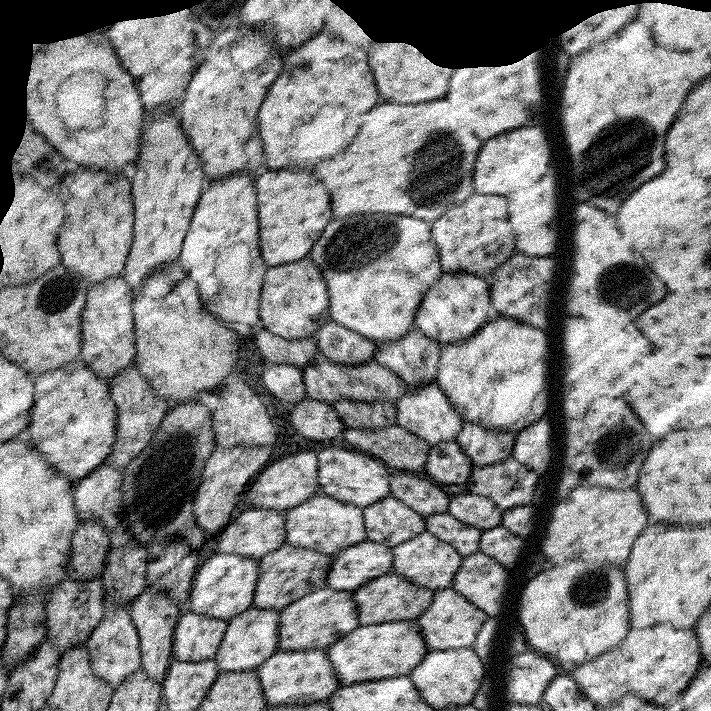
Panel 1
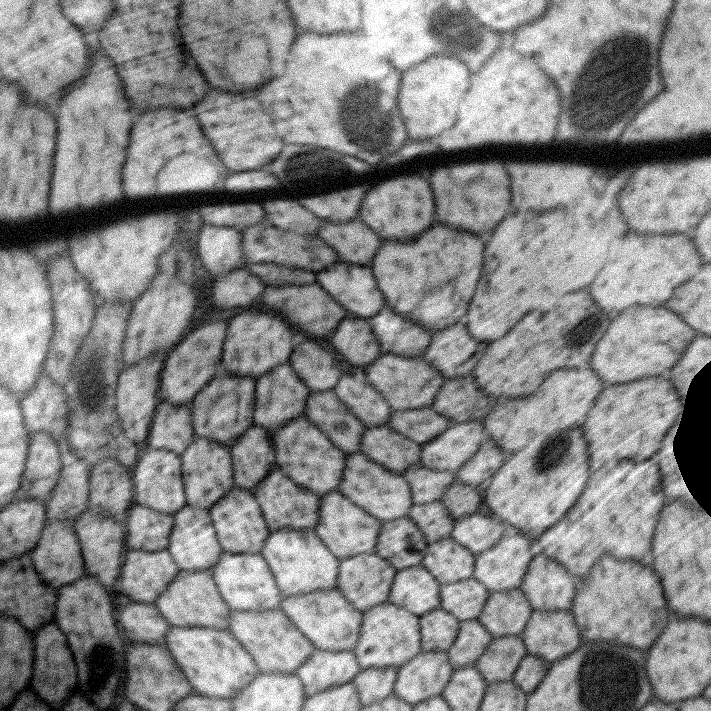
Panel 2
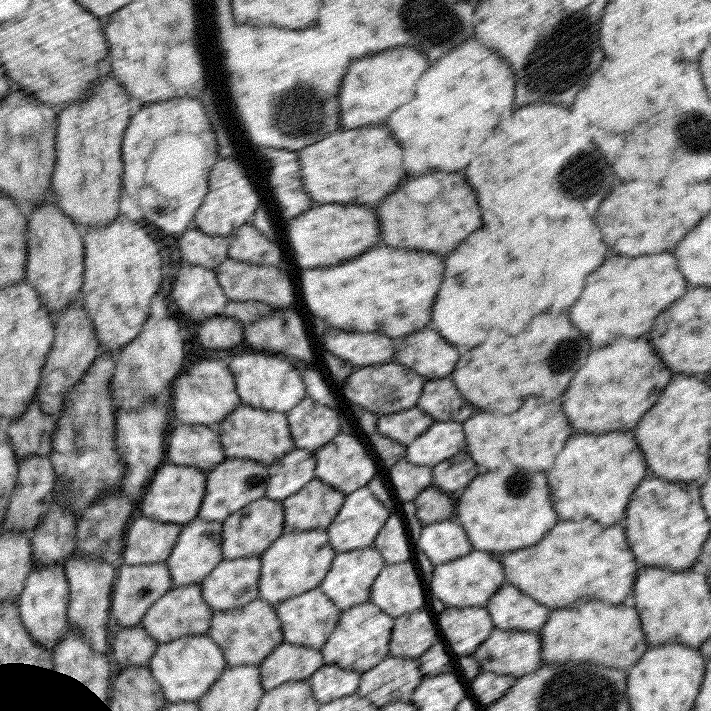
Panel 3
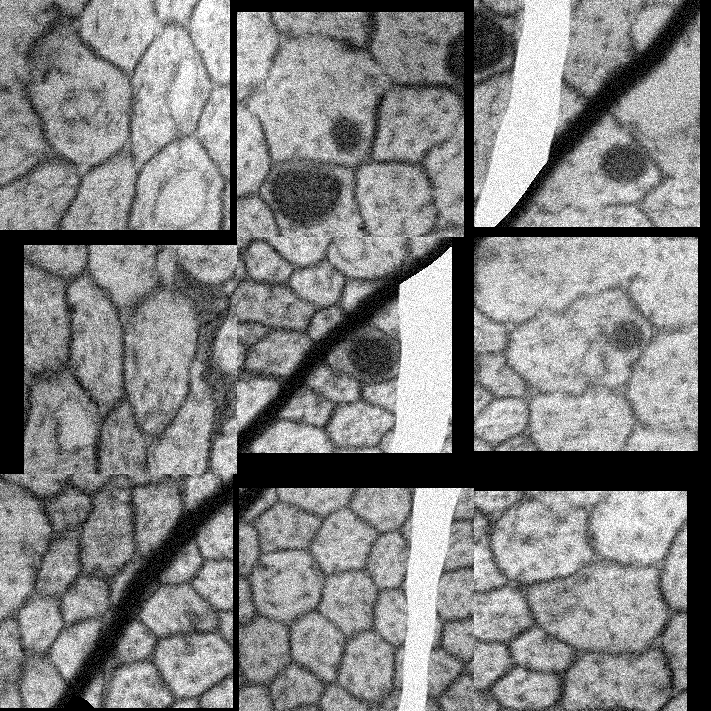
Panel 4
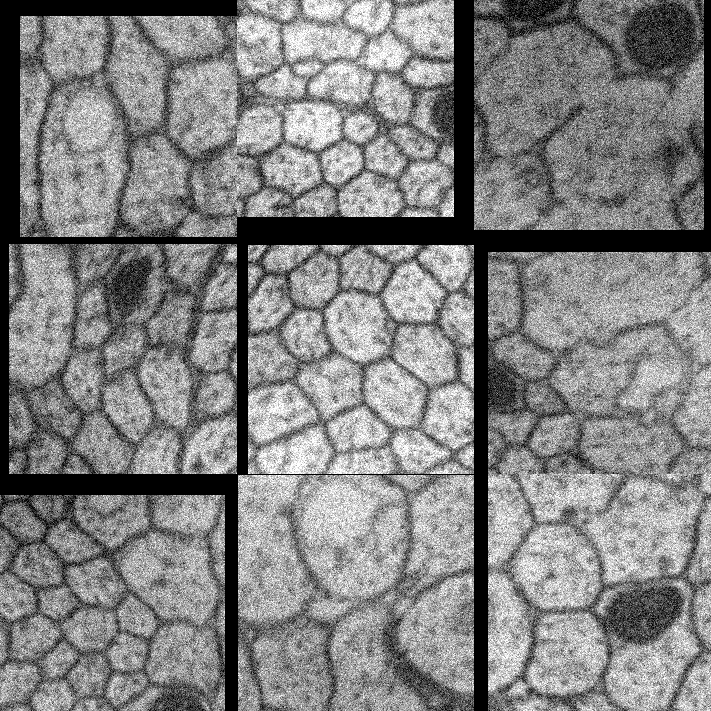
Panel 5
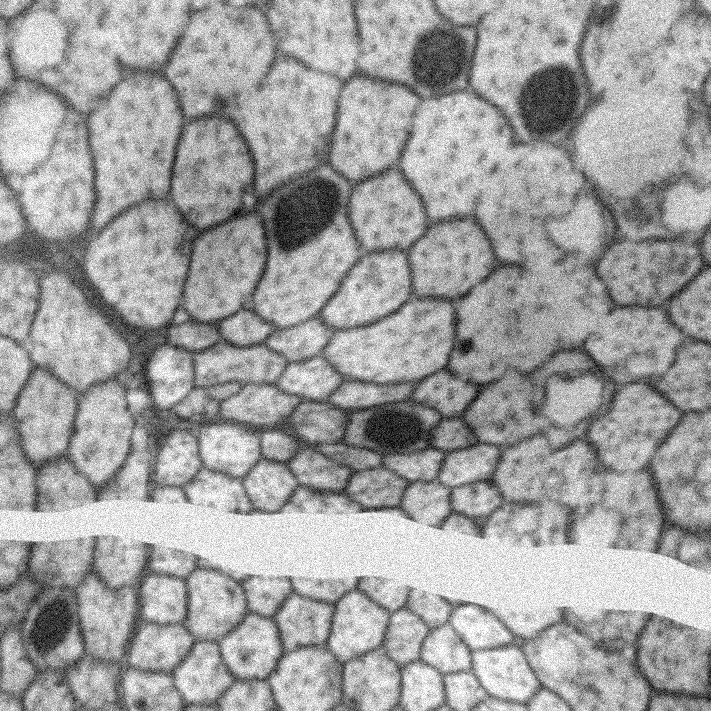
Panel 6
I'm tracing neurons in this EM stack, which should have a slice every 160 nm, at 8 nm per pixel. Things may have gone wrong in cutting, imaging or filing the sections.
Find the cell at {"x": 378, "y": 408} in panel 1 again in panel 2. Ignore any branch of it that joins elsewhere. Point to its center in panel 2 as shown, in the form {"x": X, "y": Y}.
{"x": 274, "y": 274}

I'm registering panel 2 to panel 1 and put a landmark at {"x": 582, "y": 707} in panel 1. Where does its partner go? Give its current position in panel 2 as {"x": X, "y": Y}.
{"x": 560, "y": 571}

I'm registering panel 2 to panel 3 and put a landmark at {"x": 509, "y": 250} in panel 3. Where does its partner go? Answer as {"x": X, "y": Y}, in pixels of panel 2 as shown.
{"x": 532, "y": 239}

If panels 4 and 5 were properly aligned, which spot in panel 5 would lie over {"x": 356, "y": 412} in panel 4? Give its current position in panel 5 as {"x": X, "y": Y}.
{"x": 431, "y": 167}

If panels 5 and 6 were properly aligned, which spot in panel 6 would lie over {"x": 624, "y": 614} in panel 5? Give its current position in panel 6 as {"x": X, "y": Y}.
{"x": 281, "y": 217}

